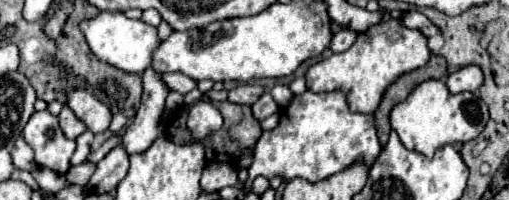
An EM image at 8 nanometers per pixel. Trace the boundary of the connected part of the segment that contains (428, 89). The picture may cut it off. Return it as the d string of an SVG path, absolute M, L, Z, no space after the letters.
M428 79L420 83L404 101L396 103L390 113L392 129L398 133L406 149L414 149L426 157L432 157L434 151L442 145L466 143L478 137L486 127L488 107L474 93L450 93L440 79Z

